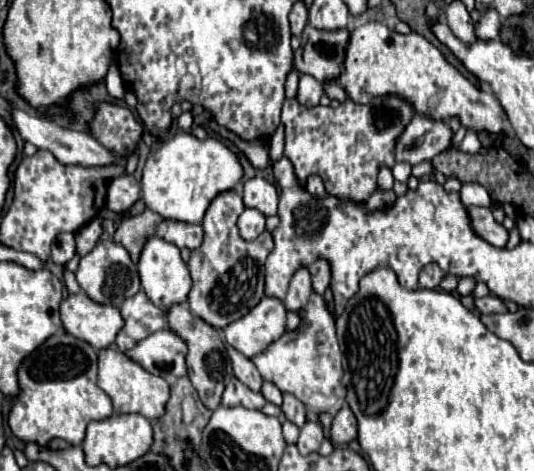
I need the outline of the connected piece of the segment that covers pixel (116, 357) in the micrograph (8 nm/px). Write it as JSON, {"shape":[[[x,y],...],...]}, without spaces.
{"shape":[[[107,348],[99,352],[99,388],[111,398],[115,414],[143,414],[147,420],[157,420],[165,414],[167,400],[171,396],[169,384],[153,374],[147,374],[139,364],[123,358],[123,354],[115,348]]]}

